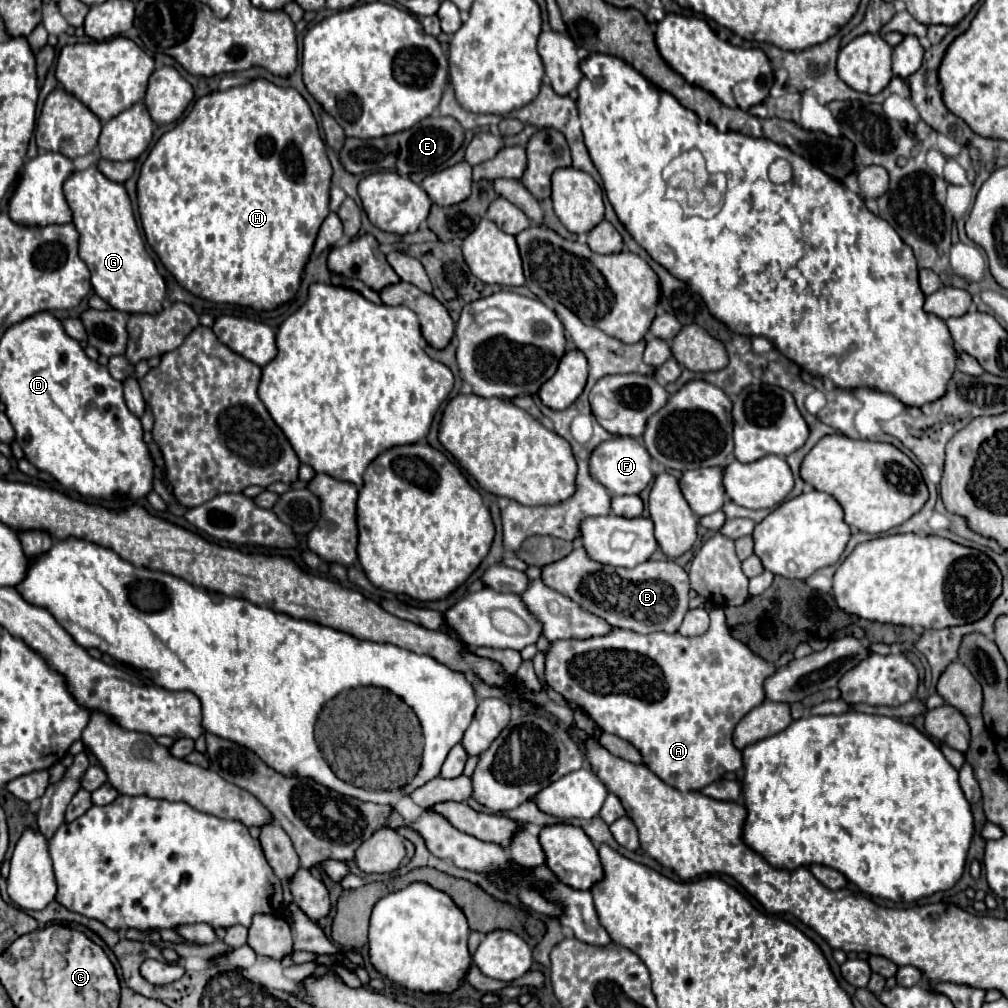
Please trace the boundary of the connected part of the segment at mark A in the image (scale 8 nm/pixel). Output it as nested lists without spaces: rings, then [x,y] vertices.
[[[720,608],[712,610],[710,630],[696,638],[674,634],[636,634],[616,630],[608,638],[584,642],[552,642],[546,656],[546,682],[566,700],[576,702],[602,732],[620,736],[640,750],[644,764],[668,786],[696,792],[716,782],[726,772],[742,768],[742,752],[732,744],[734,726],[766,698],[764,680],[776,672],[772,662],[756,656],[746,644],[732,638]]]

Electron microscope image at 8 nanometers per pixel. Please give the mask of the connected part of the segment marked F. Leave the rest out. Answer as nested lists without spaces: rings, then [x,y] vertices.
[[[618,436],[608,442],[602,442],[590,458],[590,474],[596,478],[600,484],[604,484],[612,496],[616,494],[640,494],[648,482],[654,478],[652,472],[652,458],[648,450],[638,444],[634,438],[628,436]]]

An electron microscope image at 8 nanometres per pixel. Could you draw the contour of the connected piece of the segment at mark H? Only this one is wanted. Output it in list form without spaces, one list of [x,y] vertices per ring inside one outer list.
[[[252,80],[246,86],[236,86],[230,90],[218,90],[212,94],[202,96],[190,114],[170,132],[166,132],[150,150],[140,178],[138,178],[138,212],[142,220],[142,228],[146,234],[148,244],[158,254],[166,270],[176,278],[176,282],[188,290],[190,294],[216,302],[216,304],[238,304],[248,306],[252,310],[274,310],[288,300],[294,298],[300,278],[304,272],[304,266],[310,258],[316,234],[324,222],[324,218],[330,214],[328,202],[330,202],[330,178],[332,178],[332,166],[328,162],[326,166],[326,146],[320,138],[316,118],[312,114],[310,120],[310,106],[308,102],[294,90],[294,88],[280,88],[268,80]]]

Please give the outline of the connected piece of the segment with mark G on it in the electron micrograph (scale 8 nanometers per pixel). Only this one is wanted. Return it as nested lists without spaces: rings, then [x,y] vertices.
[[[92,164],[86,170],[72,172],[72,176],[64,182],[64,196],[74,212],[72,224],[80,234],[78,252],[84,264],[90,268],[94,292],[112,308],[130,314],[154,314],[162,310],[166,284],[156,270],[154,260],[146,254],[124,184],[112,182],[96,168],[96,164]]]

